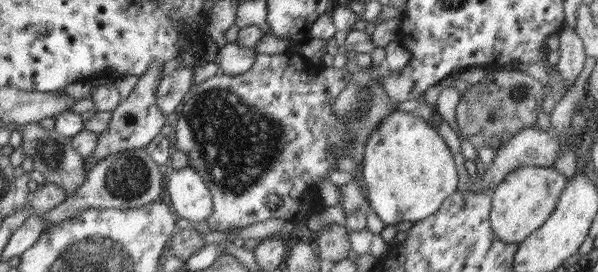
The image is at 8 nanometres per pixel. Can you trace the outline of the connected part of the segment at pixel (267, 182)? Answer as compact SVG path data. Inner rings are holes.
M288 51L283 54L268 55L258 53L255 58L255 63L251 69L244 71L239 75L227 75L217 73L215 76L204 80L201 84L194 85L189 98L183 105L181 114L178 115L177 125L175 125L175 141L178 150L183 151L188 157L188 166L194 169L206 183L206 186L211 192L213 202L213 213L207 217L210 230L219 230L222 232L232 232L237 228L249 227L254 223L271 219L282 219L288 222L298 223L302 220L307 220L313 213L322 209L323 201L319 195L318 187L321 179L329 178L329 171L337 167L337 156L345 155L351 158L354 151L351 148L346 148L341 138L345 135L345 126L343 120L332 112L335 100L347 85L347 82L352 78L352 74L346 68L335 68L334 66L314 65L309 59L302 57L294 51ZM269 194L277 194L282 199L282 204L277 209L269 211L265 205L265 198Z

